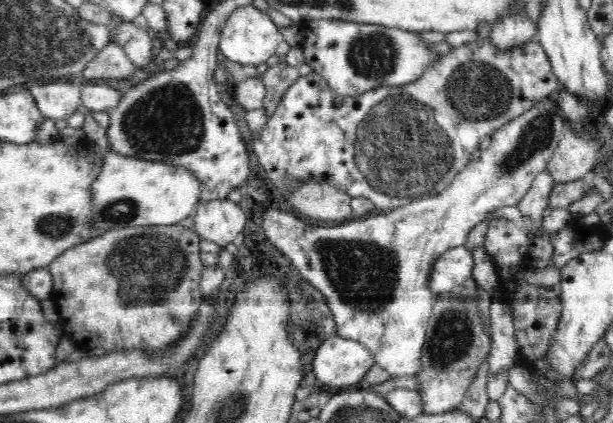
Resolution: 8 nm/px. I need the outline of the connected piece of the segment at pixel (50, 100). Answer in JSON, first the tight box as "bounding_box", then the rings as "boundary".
{"bounding_box":[28,81,81,119],"boundary":[[[54,81],[46,85],[28,83],[38,109],[46,118],[68,119],[81,105],[81,82]]]}

